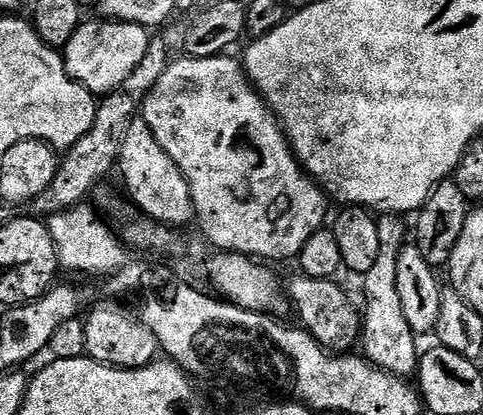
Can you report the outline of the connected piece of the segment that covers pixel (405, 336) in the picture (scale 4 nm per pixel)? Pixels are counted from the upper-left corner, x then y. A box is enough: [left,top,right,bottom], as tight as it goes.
[359,214,419,377]

